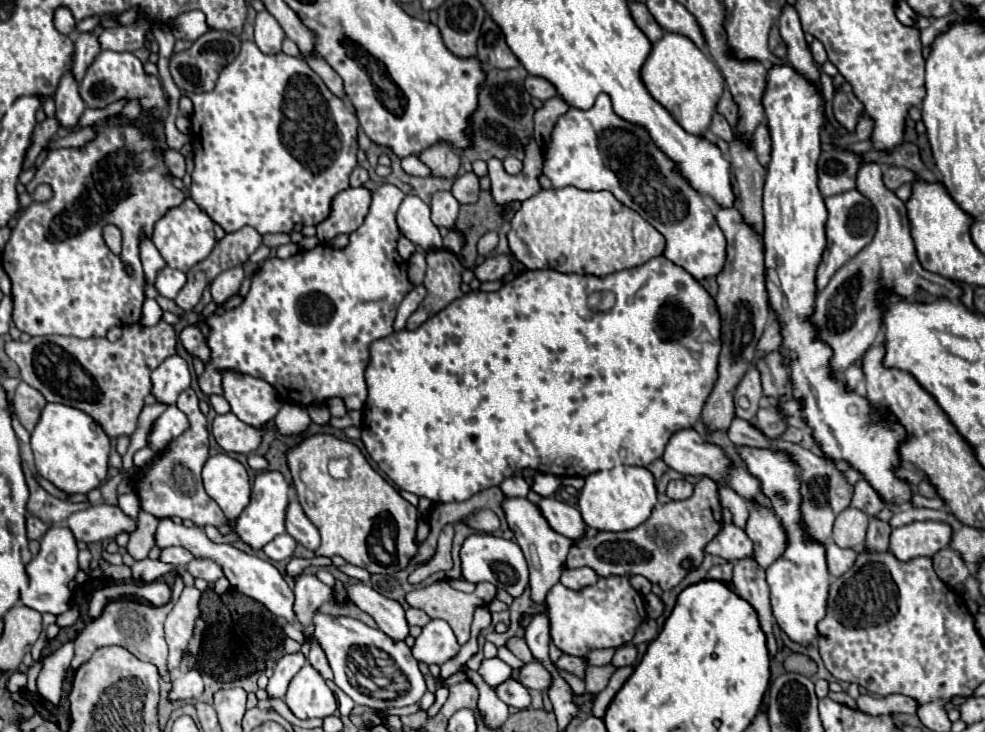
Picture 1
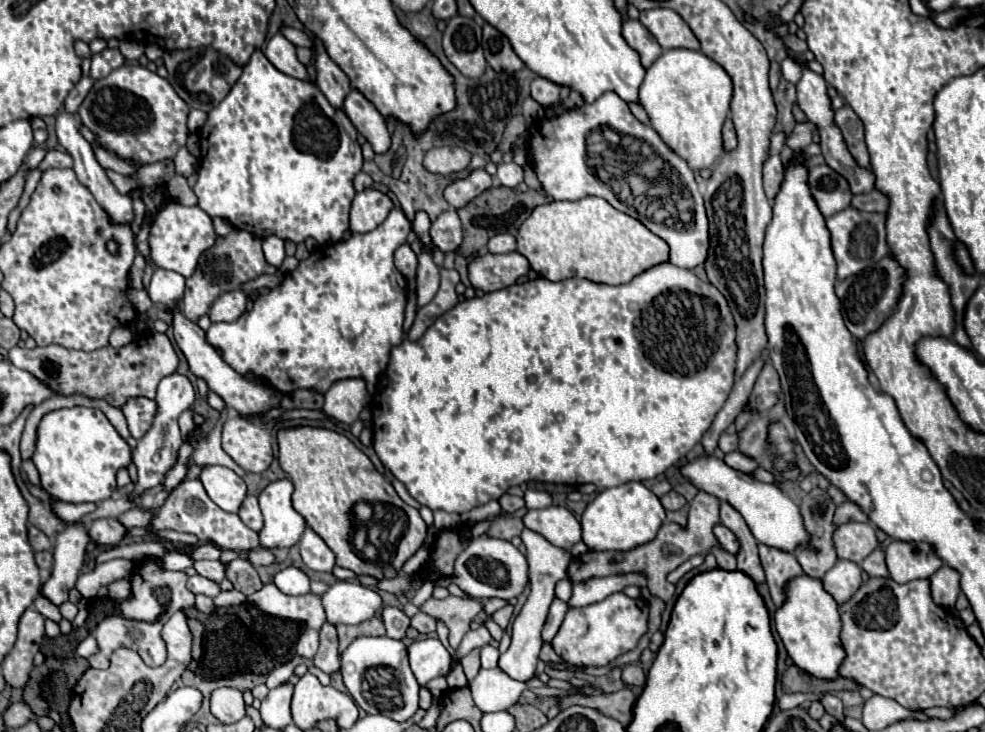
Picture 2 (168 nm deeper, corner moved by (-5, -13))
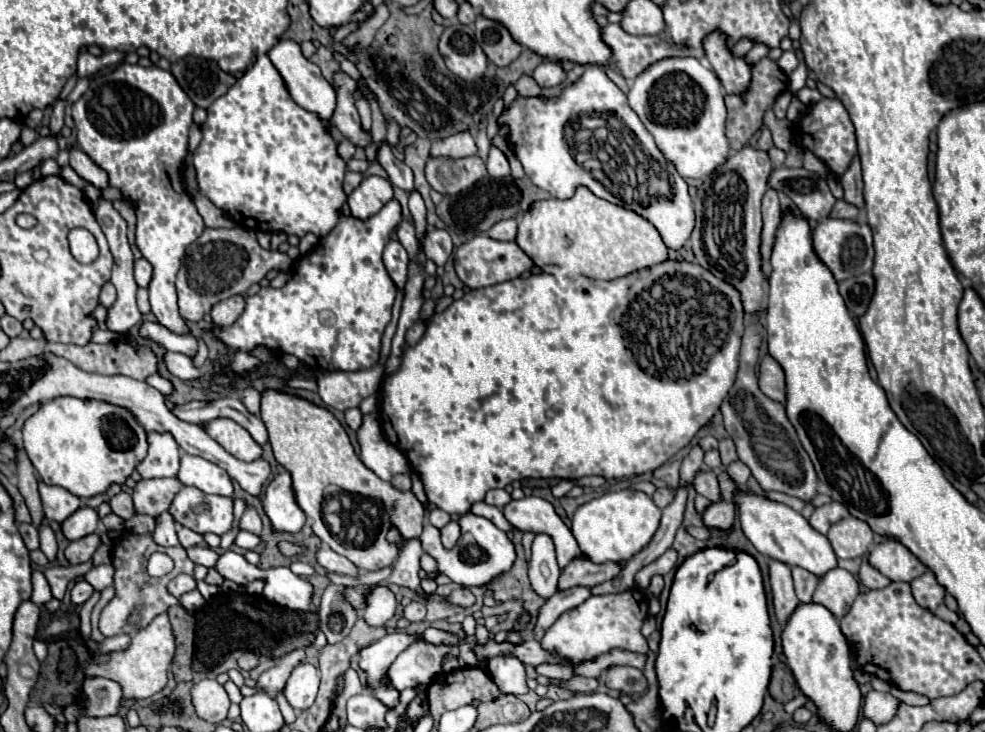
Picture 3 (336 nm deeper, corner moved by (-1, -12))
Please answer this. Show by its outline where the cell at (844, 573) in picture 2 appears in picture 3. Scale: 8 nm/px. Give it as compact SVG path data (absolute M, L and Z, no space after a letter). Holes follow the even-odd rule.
M837 566L819 578L813 602L823 604L827 610L835 614L835 618L841 618L849 612L849 606L853 604L857 594L859 594L857 578L845 568Z

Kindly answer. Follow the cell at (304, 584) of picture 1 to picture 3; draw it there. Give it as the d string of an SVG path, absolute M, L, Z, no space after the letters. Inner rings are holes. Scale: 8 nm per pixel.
M297 648L297 650L289 652L289 654L285 654L283 658L279 658L279 662L277 662L273 668L265 670L265 672L259 676L257 684L263 686L269 696L275 698L277 692L285 686L285 682L287 682L289 674L293 672L293 668L299 666L303 660L305 660L305 648Z

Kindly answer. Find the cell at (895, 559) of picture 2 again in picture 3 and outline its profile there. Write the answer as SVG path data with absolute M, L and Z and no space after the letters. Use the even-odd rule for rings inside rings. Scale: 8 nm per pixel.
M885 540L877 544L869 554L869 562L881 574L885 574L889 580L895 580L895 582L911 582L927 570L927 566L919 562L897 540Z

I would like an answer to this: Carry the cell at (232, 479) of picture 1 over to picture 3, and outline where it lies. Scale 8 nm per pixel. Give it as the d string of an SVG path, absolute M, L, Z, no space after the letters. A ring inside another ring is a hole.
M185 454L181 458L181 468L177 478L181 480L181 484L195 486L205 494L233 498L233 482L229 474L225 474L225 470L221 470L217 464L201 456Z

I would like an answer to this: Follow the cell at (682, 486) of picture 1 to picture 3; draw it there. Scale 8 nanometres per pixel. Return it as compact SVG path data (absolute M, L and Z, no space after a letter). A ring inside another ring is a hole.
M657 488L655 494L653 494L653 502L659 506L659 508L665 508L673 502L675 498L675 492L671 488Z

